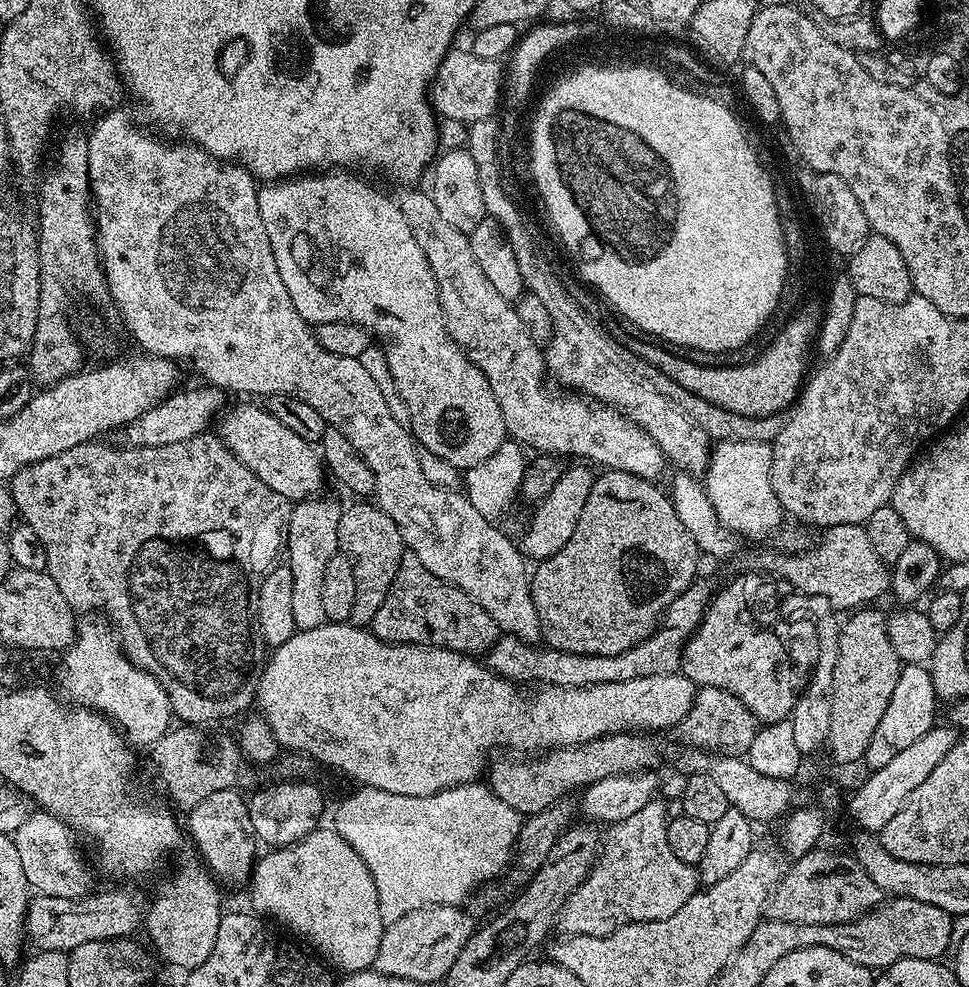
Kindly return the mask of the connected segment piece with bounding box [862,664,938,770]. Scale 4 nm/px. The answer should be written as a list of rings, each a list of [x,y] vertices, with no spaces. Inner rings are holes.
[[[922,664],[903,665],[898,683],[894,686],[894,695],[890,697],[890,703],[886,705],[886,711],[874,729],[874,735],[870,737],[870,746],[866,746],[863,767],[875,770],[886,766],[886,762],[894,759],[901,750],[908,749],[912,743],[918,742],[918,738],[922,738],[922,734],[937,727],[936,704],[938,705],[938,697],[931,671]]]

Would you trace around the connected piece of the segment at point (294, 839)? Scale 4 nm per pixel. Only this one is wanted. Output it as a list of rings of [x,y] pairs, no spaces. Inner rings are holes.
[[[283,778],[275,781],[269,788],[264,788],[261,792],[253,791],[248,800],[250,810],[250,822],[252,832],[257,841],[269,849],[289,848],[292,844],[297,844],[299,840],[304,840],[317,828],[321,827],[324,816],[324,796],[320,793],[320,788],[316,784],[307,784],[307,779],[285,780]]]

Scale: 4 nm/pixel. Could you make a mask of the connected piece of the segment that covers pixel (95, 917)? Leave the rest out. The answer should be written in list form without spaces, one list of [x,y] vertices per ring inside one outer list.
[[[120,886],[124,888],[116,888],[113,892],[100,892],[97,891],[95,894],[89,894],[86,896],[81,896],[79,900],[74,898],[54,898],[53,896],[42,896],[39,894],[33,895],[28,902],[28,913],[24,915],[24,930],[27,936],[27,939],[30,941],[31,947],[33,944],[33,949],[39,950],[41,952],[72,952],[76,947],[81,946],[81,944],[86,942],[98,942],[99,940],[115,940],[117,937],[131,937],[133,935],[132,931],[136,927],[141,927],[142,921],[146,916],[146,909],[150,903],[149,897],[144,897],[144,892],[140,886]]]

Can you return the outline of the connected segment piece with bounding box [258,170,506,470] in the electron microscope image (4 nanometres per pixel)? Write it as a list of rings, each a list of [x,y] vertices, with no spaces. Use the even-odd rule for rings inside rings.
[[[328,170],[323,174],[297,174],[291,178],[268,182],[263,185],[258,191],[258,214],[262,214],[262,226],[266,226],[266,238],[270,238],[270,250],[274,254],[274,262],[278,262],[278,274],[282,274],[282,282],[286,286],[286,294],[290,294],[290,302],[294,302],[294,310],[298,310],[298,314],[302,319],[308,321],[309,325],[315,326],[325,324],[326,322],[350,322],[362,326],[373,337],[378,339],[379,348],[384,351],[386,362],[389,364],[388,375],[396,388],[397,395],[400,396],[404,403],[404,409],[407,412],[407,423],[410,425],[410,431],[420,448],[425,448],[432,454],[436,454],[438,458],[444,458],[446,462],[450,462],[452,467],[457,470],[467,470],[478,466],[482,462],[486,462],[486,458],[490,458],[498,450],[498,446],[502,446],[506,439],[504,431],[504,423],[502,422],[502,406],[498,406],[498,398],[494,398],[494,390],[490,390],[490,382],[486,382],[486,378],[482,374],[482,370],[478,370],[478,366],[474,366],[474,362],[470,362],[468,353],[463,348],[459,348],[454,341],[452,335],[448,332],[448,328],[444,324],[444,315],[442,314],[442,306],[438,298],[438,282],[434,278],[434,270],[430,270],[430,262],[426,262],[426,254],[422,254],[422,246],[418,246],[418,242],[414,238],[414,234],[410,230],[410,226],[406,222],[406,218],[402,218],[402,210],[399,203],[395,199],[392,200],[384,192],[379,192],[376,188],[371,188],[364,180],[359,180],[359,175],[353,174],[348,170]]]

